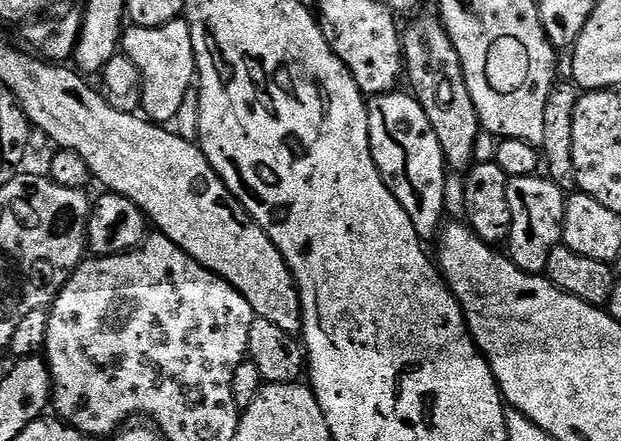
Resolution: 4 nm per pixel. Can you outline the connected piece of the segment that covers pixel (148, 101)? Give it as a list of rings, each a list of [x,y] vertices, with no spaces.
[[[176,19],[163,26],[145,27],[132,24],[124,32],[121,42],[122,52],[141,71],[143,80],[143,104],[141,113],[146,120],[156,123],[171,123],[183,109],[187,92],[192,92],[197,81],[195,52],[191,27],[186,20]]]

